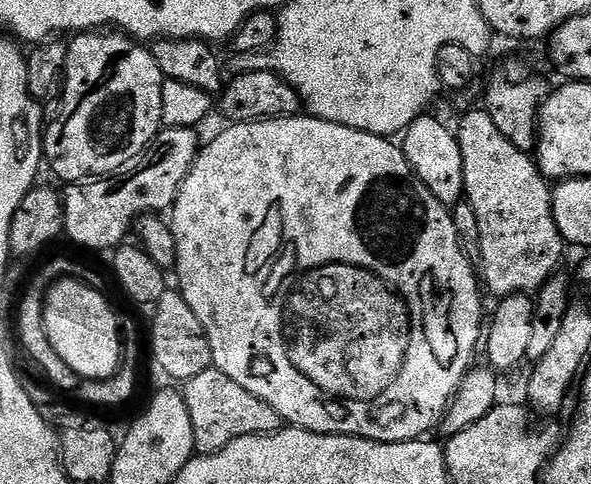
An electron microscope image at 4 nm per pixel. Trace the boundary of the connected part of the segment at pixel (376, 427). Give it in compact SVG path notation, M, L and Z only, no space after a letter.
M310 116L266 118L260 122L237 122L226 128L228 130L221 131L208 146L206 143L200 149L193 168L189 172L189 176L185 176L179 194L175 197L175 204L169 211L169 225L177 248L177 260L173 267L173 274L179 277L177 289L180 294L185 296L185 304L189 304L189 308L193 308L197 320L201 320L201 328L205 328L214 369L225 372L225 376L230 376L232 380L237 380L237 384L241 384L241 388L245 388L249 392L253 392L253 396L265 400L265 404L269 404L269 408L277 408L284 423L291 428L308 430L318 434L344 434L350 438L367 438L371 442L417 442L424 436L430 435L427 433L434 426L436 429L442 423L443 416L447 413L447 405L455 397L457 388L463 382L467 371L471 369L473 365L471 357L474 356L478 346L480 349L481 331L484 329L483 298L479 295L481 282L477 277L476 267L468 260L461 248L457 228L451 219L451 210L441 205L437 196L433 196L433 192L429 192L429 188L425 188L425 184L421 184L421 180L417 180L417 176L411 171L411 165L407 162L407 157L403 154L402 149L396 143L394 146L391 143L394 141L382 134L361 132Z

